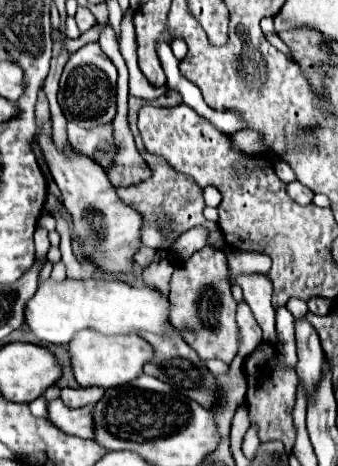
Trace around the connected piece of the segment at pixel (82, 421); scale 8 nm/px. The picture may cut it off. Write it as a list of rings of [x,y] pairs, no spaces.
[[[59,398],[57,400],[51,400],[47,402],[47,420],[57,426],[59,430],[63,430],[65,434],[71,434],[71,436],[79,436],[79,438],[91,438],[91,406],[85,406],[85,408],[67,408]]]

